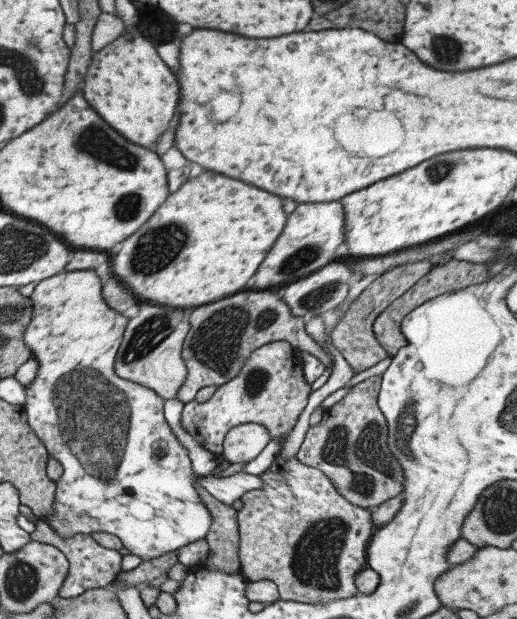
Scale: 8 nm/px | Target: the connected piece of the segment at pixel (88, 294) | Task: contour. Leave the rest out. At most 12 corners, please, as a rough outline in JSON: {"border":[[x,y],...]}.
{"border":[[95,269],[36,283],[29,426],[59,538],[143,561],[211,513],[164,399],[114,371]]}

